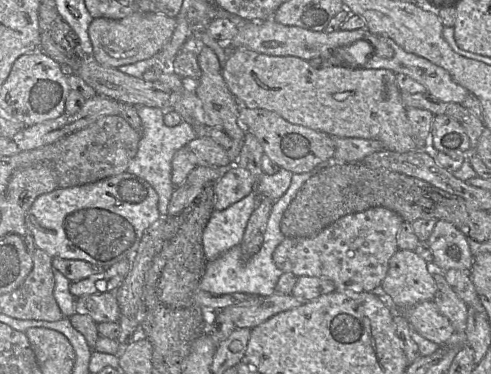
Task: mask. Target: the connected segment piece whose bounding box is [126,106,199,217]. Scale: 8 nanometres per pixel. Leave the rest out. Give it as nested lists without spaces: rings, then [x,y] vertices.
[[[137,107],[137,114],[142,122],[140,141],[137,153],[129,163],[126,171],[142,178],[156,191],[158,195],[158,211],[161,217],[168,215],[169,201],[175,190],[171,181],[173,156],[179,149],[186,147],[190,141],[199,136],[195,128],[185,121],[173,127],[166,126],[163,121],[165,111],[167,110],[158,107]]]

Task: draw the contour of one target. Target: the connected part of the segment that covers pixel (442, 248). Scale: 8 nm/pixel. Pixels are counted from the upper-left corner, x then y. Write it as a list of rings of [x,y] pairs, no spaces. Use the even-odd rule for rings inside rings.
[[[437,221],[427,244],[433,255],[431,267],[436,272],[444,273],[450,269],[470,271],[474,256],[465,236],[452,224]]]

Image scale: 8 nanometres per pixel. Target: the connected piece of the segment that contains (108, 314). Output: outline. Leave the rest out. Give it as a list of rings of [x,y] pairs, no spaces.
[[[114,292],[80,296],[75,299],[75,311],[90,316],[96,323],[118,322],[121,318]]]

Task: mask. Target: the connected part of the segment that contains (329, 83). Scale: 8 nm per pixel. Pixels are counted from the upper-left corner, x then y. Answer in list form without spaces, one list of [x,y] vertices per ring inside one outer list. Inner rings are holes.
[[[236,48],[231,49],[223,61],[222,76],[231,94],[244,107],[276,112],[293,124],[325,132],[332,137],[377,140],[383,144],[384,149],[397,153],[416,150],[401,91],[397,86],[395,73],[390,70],[349,66],[315,68],[299,57],[272,56]]]

